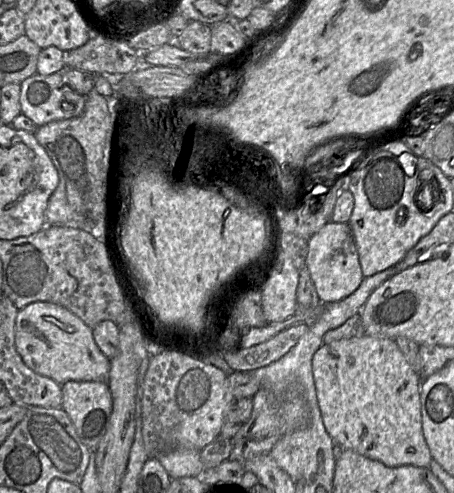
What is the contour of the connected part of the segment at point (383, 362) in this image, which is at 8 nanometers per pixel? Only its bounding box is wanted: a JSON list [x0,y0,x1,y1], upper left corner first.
[312,335,432,468]

